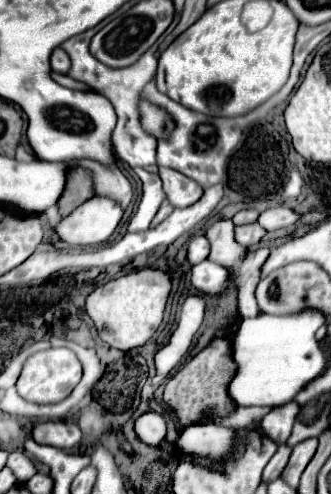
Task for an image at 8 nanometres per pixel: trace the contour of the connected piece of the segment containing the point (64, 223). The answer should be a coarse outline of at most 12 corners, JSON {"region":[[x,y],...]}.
{"region":[[94,194],[60,220],[56,234],[70,246],[110,238],[122,206]]}

